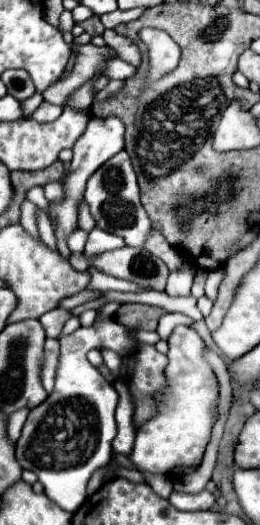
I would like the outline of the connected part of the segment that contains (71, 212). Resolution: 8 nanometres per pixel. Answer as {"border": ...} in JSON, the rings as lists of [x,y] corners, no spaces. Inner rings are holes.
{"border":[[[51,202],[49,204],[49,220],[55,230],[57,248],[65,258],[69,258],[71,255],[69,248],[67,248],[67,238],[79,228],[77,226],[79,204],[81,202]]]}

